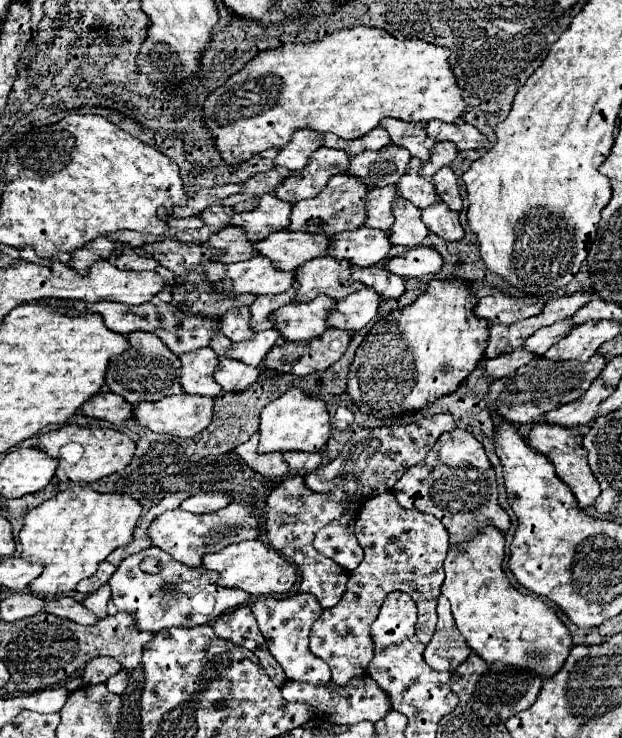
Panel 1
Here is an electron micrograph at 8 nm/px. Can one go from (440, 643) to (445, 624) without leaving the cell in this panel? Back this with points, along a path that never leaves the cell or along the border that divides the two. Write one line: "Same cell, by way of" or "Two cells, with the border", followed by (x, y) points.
Same cell, by way of (445, 633)

